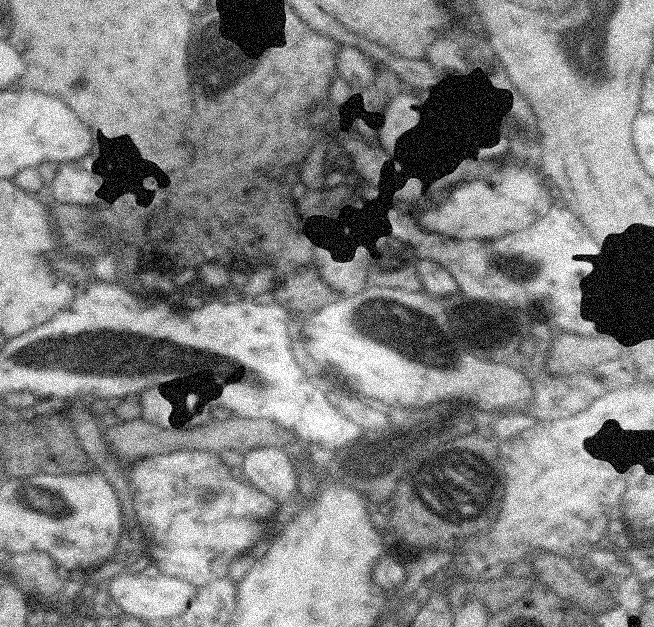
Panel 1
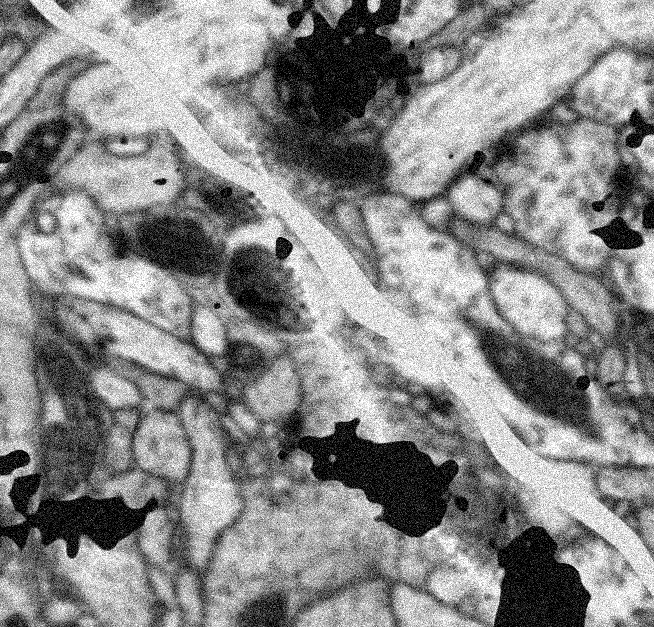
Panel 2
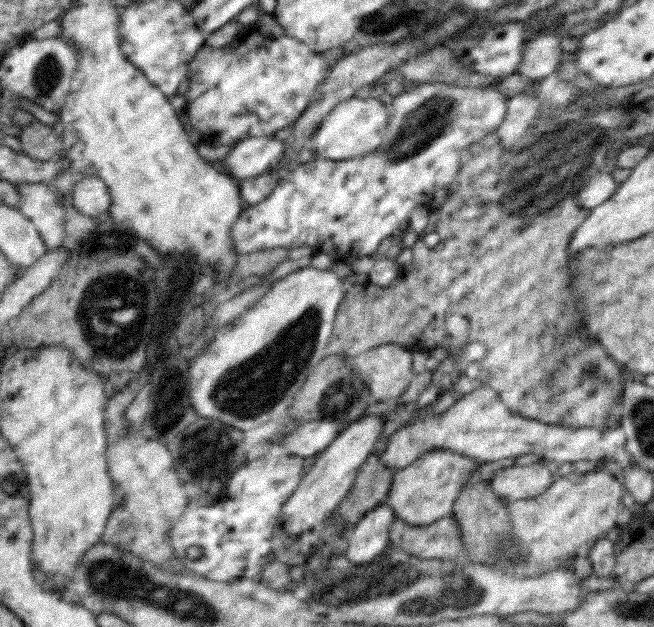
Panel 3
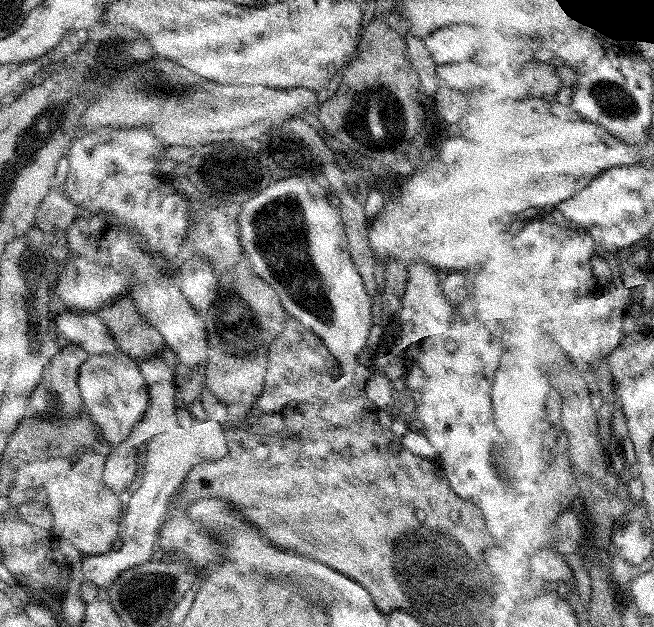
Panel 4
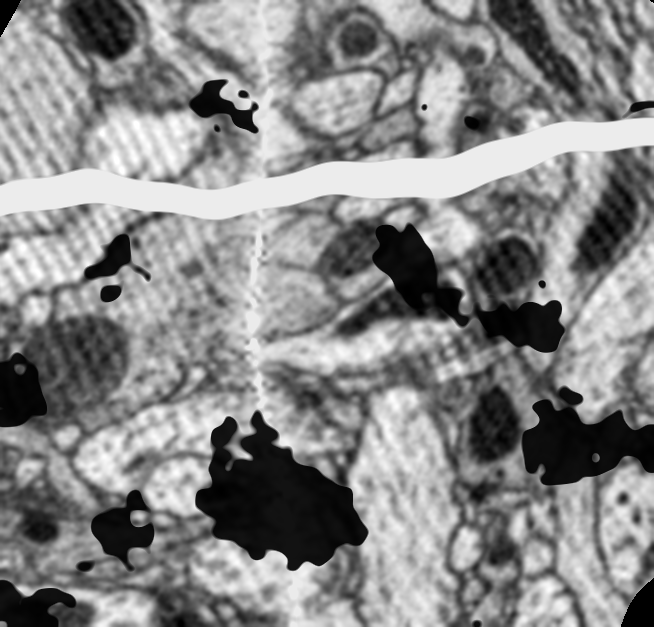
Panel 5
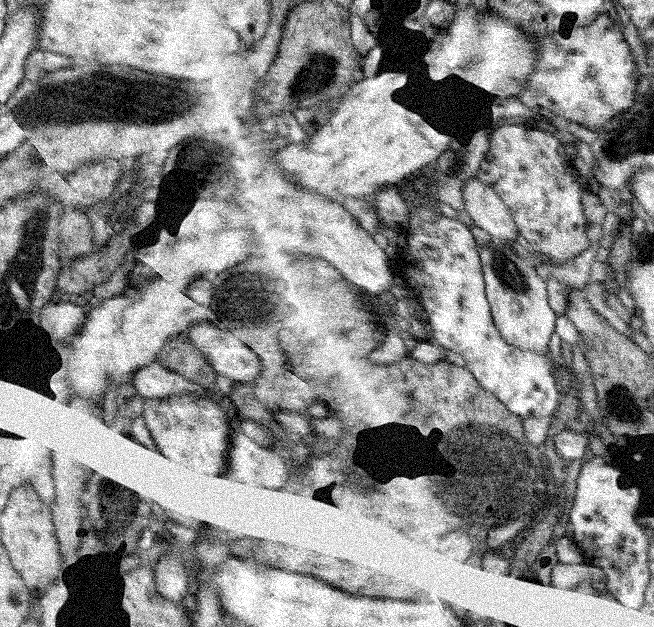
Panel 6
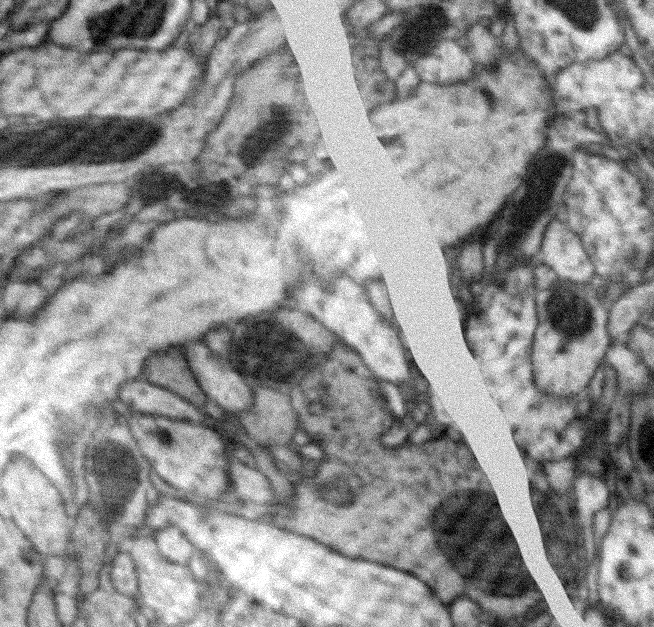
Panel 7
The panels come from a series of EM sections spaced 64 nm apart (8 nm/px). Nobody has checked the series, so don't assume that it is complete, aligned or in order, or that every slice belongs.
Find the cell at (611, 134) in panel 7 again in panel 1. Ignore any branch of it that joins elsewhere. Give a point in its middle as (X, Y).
(204, 620)

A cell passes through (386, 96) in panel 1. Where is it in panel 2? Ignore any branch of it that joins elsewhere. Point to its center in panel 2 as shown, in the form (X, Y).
(130, 494)

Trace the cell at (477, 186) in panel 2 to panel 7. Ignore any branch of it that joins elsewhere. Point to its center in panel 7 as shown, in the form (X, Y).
(561, 248)

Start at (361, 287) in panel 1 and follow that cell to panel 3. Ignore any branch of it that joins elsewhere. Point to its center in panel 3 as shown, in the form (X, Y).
(388, 368)

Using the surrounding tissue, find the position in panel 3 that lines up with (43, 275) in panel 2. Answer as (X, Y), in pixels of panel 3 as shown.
(250, 563)

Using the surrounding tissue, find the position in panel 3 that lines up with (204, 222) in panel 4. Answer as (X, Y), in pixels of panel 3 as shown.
(263, 452)

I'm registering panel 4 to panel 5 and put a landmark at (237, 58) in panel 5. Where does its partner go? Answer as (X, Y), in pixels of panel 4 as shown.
(117, 508)

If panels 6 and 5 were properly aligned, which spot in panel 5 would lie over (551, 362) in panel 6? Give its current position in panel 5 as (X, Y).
(116, 489)

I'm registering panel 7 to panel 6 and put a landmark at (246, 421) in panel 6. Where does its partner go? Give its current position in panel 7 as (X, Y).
(230, 441)

